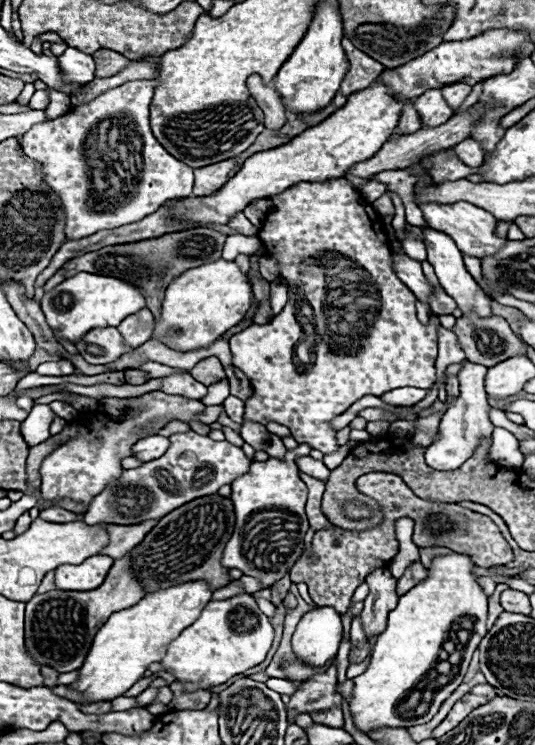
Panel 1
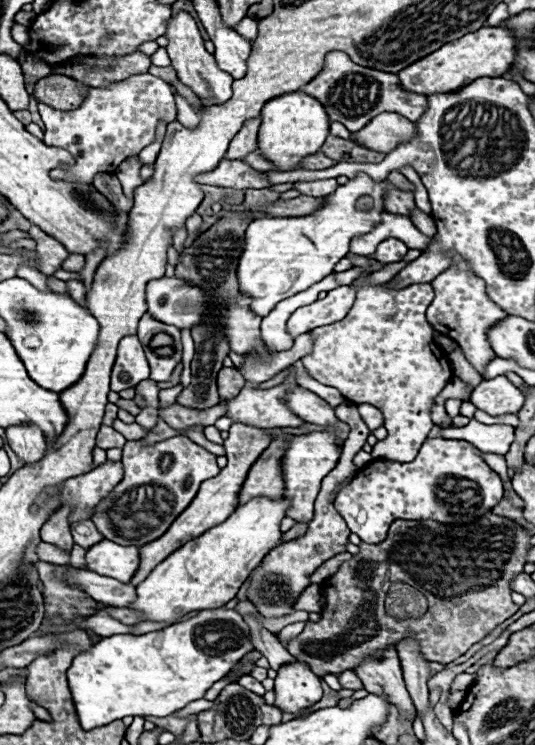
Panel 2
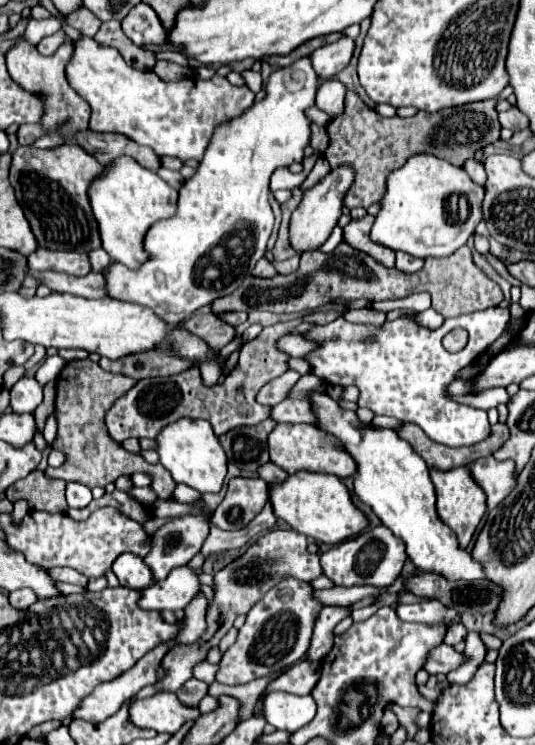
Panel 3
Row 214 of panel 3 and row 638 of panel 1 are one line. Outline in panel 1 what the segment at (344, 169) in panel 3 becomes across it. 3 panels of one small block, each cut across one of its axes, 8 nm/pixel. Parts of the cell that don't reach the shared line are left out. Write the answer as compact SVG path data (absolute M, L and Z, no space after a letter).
M328 606L316 608L298 622L292 636L292 650L308 666L324 666L338 652L342 640L340 614Z

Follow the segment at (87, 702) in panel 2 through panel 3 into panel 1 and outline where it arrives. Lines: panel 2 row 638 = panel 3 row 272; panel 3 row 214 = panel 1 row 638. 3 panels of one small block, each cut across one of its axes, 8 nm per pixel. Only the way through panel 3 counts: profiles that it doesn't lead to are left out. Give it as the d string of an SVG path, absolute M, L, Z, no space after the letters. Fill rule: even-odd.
M240 594L228 600L210 600L202 614L192 626L188 626L176 640L166 648L160 664L170 672L176 682L182 682L188 690L208 690L212 686L224 684L236 674L258 666L274 640L274 630L270 620L258 610L250 594ZM256 616L256 626L254 626Z

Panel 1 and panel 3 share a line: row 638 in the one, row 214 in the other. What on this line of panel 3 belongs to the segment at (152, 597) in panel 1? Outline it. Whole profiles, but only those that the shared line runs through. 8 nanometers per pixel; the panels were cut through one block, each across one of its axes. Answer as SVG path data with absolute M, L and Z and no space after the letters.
M130 156L114 158L114 162L104 166L102 174L96 176L88 188L88 200L98 222L102 248L112 260L122 262L128 268L140 266L140 262L146 258L144 234L154 222L174 214L176 198L178 190L170 188L156 172L140 166Z

